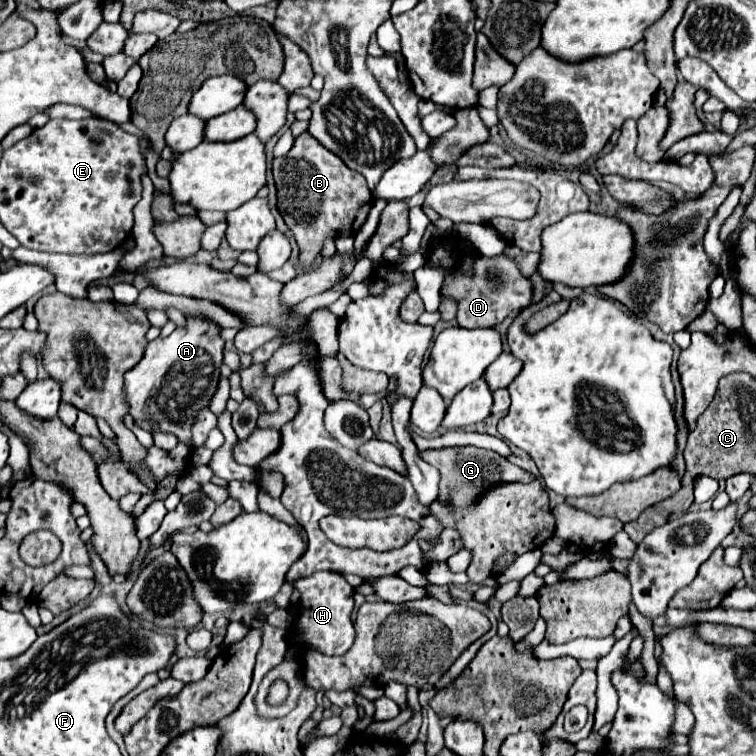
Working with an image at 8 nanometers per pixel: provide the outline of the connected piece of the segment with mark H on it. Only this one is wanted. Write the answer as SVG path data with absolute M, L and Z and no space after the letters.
M314 572L308 578L296 580L294 588L300 592L298 626L306 632L306 640L324 654L346 654L354 644L354 626L348 622L354 608L354 588L344 576L334 572Z

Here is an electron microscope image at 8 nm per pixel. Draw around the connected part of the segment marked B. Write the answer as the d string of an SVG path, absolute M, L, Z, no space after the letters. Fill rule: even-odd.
M302 132L292 150L274 160L272 174L278 188L278 210L300 246L300 268L304 272L312 268L326 238L354 236L368 218L374 198L366 188L366 180L342 164L310 132Z

